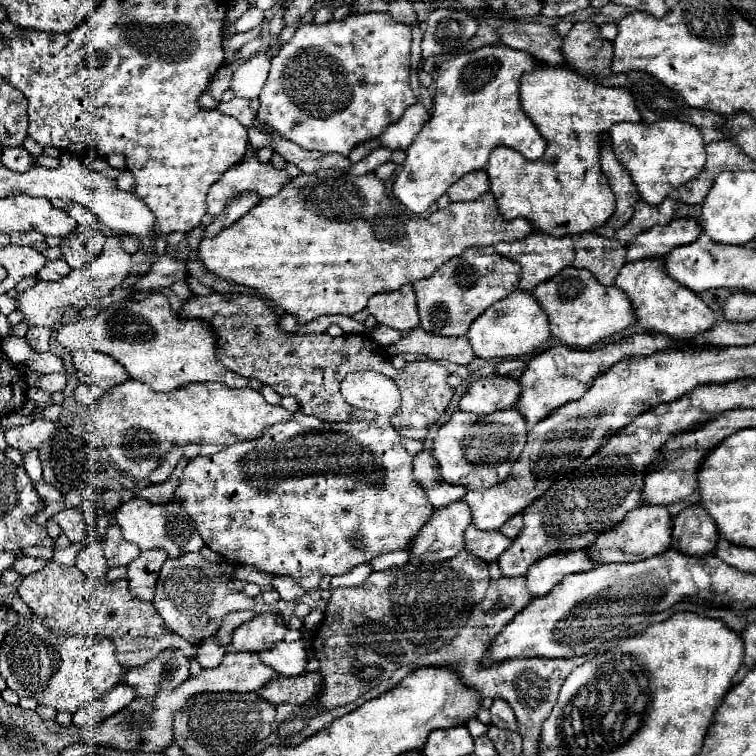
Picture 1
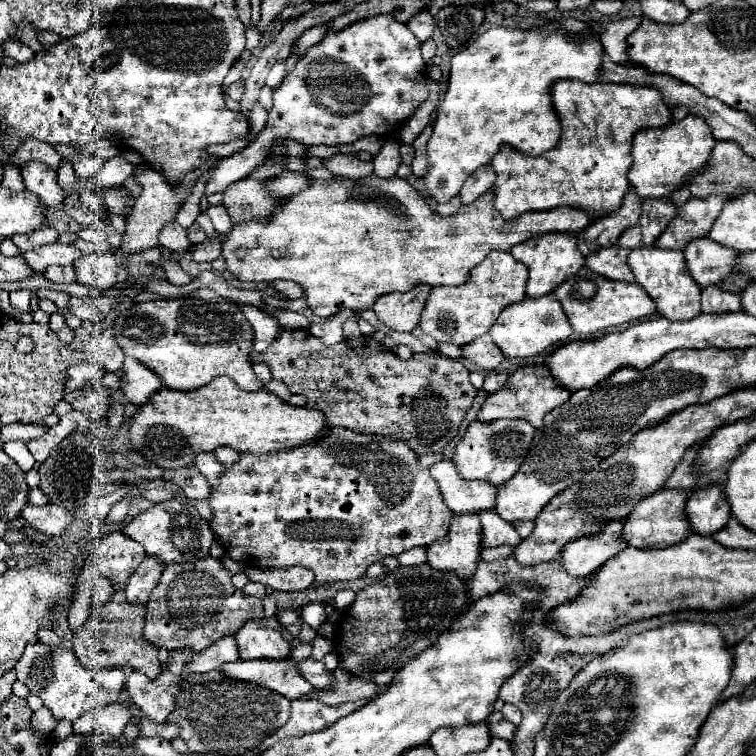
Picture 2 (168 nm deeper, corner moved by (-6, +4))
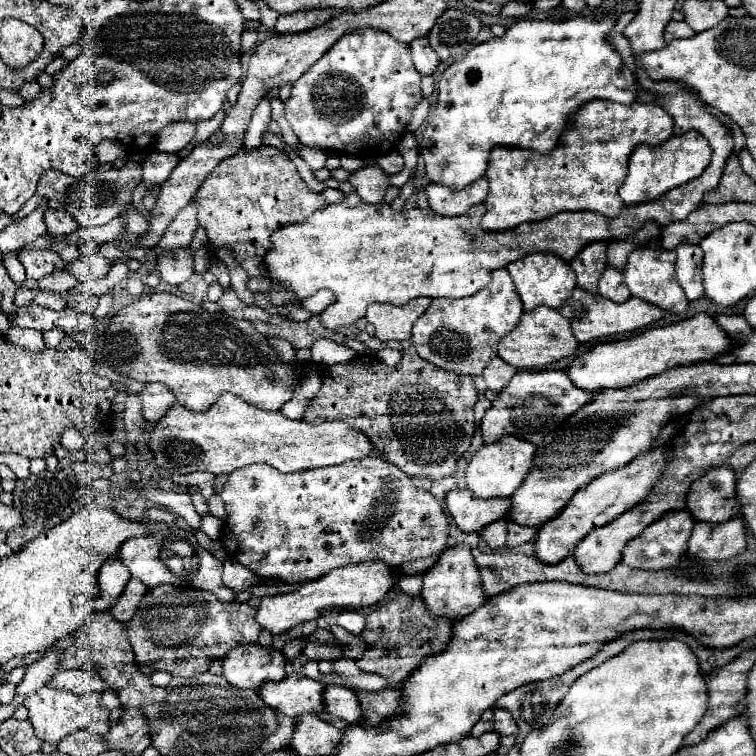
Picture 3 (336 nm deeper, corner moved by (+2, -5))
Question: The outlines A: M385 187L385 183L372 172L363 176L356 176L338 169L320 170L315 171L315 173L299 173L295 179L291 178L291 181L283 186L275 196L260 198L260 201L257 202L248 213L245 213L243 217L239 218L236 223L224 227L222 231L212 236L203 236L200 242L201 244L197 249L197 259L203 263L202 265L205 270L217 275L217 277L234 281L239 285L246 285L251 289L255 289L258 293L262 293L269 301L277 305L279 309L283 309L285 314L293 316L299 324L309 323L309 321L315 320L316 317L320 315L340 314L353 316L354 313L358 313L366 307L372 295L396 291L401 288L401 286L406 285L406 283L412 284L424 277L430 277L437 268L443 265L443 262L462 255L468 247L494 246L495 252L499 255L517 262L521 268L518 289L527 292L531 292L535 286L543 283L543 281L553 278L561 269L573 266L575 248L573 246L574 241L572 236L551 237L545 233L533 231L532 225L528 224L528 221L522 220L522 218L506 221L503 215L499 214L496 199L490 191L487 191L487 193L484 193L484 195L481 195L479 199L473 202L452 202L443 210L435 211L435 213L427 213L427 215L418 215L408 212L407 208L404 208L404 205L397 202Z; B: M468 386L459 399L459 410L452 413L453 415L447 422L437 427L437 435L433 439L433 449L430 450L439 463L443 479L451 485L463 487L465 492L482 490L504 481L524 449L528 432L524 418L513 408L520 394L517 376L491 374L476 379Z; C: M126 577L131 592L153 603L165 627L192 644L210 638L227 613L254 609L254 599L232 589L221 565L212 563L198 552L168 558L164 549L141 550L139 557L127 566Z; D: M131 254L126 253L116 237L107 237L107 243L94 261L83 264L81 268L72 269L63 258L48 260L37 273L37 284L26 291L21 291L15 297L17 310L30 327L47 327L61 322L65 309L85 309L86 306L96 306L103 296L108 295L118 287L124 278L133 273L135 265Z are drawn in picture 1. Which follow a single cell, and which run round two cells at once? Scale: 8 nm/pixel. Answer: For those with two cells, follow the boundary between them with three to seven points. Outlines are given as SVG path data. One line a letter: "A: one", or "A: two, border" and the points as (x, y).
A: two, border (533, 231), (523, 238), (500, 241), (493, 245)
B: two, border (512, 408), (508, 407), (487, 414), (476, 414), (459, 410)
C: two, border (168, 558), (164, 561), (158, 572), (152, 601)
D: two, border (72, 269), (56, 280), (39, 280)

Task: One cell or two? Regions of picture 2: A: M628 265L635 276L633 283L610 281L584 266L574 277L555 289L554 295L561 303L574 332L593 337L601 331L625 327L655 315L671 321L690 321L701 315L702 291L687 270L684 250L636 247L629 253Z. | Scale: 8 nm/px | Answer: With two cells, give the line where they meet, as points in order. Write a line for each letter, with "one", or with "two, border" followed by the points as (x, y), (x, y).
A: two, border (635, 282), (654, 302), (657, 314)

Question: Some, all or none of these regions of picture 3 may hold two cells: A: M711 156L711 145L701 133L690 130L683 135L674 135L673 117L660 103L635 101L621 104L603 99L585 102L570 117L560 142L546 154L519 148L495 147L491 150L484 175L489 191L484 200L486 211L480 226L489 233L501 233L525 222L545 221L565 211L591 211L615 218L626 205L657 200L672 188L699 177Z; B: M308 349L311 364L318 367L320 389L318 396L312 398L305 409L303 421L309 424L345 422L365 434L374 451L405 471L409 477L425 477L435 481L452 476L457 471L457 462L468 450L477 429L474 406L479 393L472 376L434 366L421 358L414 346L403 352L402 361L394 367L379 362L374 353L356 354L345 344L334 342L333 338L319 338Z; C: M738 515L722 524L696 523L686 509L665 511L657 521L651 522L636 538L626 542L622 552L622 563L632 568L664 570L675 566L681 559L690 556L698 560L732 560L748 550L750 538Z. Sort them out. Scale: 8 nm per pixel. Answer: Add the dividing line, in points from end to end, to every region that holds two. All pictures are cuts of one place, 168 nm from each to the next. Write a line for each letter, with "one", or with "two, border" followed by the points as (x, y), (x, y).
A: two, border (674, 135), (655, 146), (638, 144), (629, 154), (627, 171), (617, 191), (625, 205)
B: two, border (356, 354), (353, 359), (346, 362), (330, 365), (319, 364), (317, 366)
C: two, border (696, 523), (692, 527), (688, 540), (686, 549), (688, 555)

